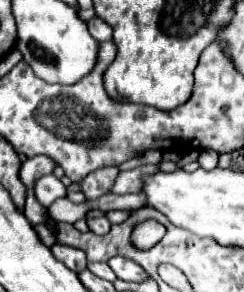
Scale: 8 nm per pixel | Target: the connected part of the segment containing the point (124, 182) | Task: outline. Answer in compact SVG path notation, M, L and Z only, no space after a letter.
M140 165L136 169L130 169L130 171L120 171L110 193L116 193L116 195L124 195L124 193L140 193L140 179L144 175L150 175L150 173L156 173L158 167L156 165Z

